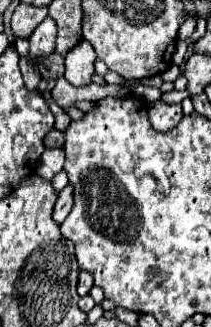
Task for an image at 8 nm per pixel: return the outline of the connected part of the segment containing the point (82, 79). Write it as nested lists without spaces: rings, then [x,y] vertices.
[[[81,39],[81,43],[77,43],[73,47],[73,57],[65,61],[65,79],[75,85],[75,87],[83,87],[91,83],[91,77],[95,73],[93,69],[93,61],[95,61],[95,51],[89,47],[89,43],[85,39]]]

